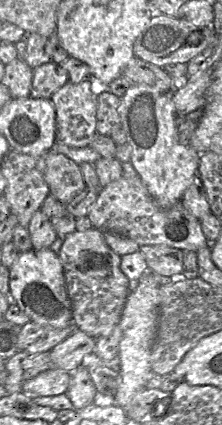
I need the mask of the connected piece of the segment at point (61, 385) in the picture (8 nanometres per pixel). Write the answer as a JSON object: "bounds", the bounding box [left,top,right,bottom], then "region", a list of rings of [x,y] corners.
{"bounds":[22,368,71,398],"region":[[[58,368],[47,369],[27,380],[23,384],[22,392],[30,398],[65,394],[70,379],[71,375],[67,371]]]}

